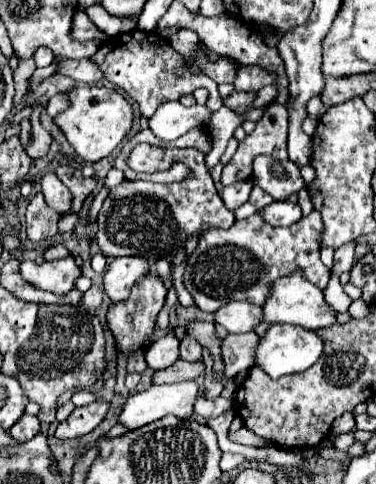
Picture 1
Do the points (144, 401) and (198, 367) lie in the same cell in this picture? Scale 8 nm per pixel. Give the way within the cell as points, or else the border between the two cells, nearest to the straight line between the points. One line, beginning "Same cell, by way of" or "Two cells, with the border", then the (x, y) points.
Two cells, with the border (153, 385), (178, 384), (186, 381), (195, 381)

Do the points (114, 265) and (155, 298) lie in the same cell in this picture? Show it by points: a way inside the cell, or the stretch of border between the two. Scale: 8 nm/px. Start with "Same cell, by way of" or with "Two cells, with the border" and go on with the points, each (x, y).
Two cells, with the border (112, 303), (122, 302), (123, 300), (129, 298), (133, 286), (136, 286), (136, 283), (140, 282), (147, 274), (150, 274), (150, 271), (152, 269)

